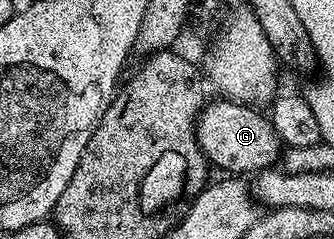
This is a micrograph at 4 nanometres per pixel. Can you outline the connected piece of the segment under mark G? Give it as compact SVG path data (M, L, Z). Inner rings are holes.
M228 98L210 99L195 123L197 144L210 165L222 168L225 174L256 174L274 167L280 161L283 145L273 128L273 121L256 107L239 104Z

